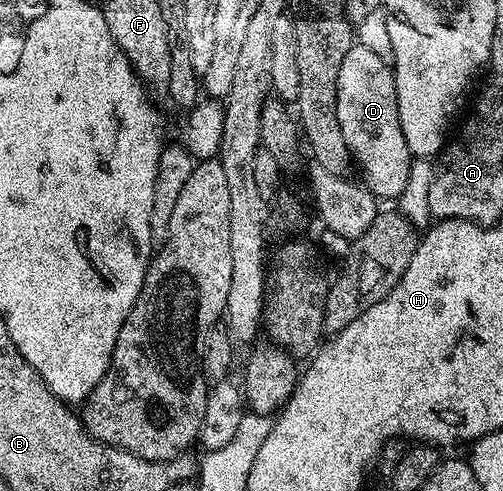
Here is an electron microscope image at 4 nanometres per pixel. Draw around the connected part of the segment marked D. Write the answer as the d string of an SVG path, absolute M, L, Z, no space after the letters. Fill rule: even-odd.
M353 44L346 59L342 59L342 67L338 67L336 110L338 123L342 123L342 139L346 139L353 162L364 172L363 184L377 199L402 196L412 177L414 158L406 147L398 119L396 74L391 64L364 45Z

